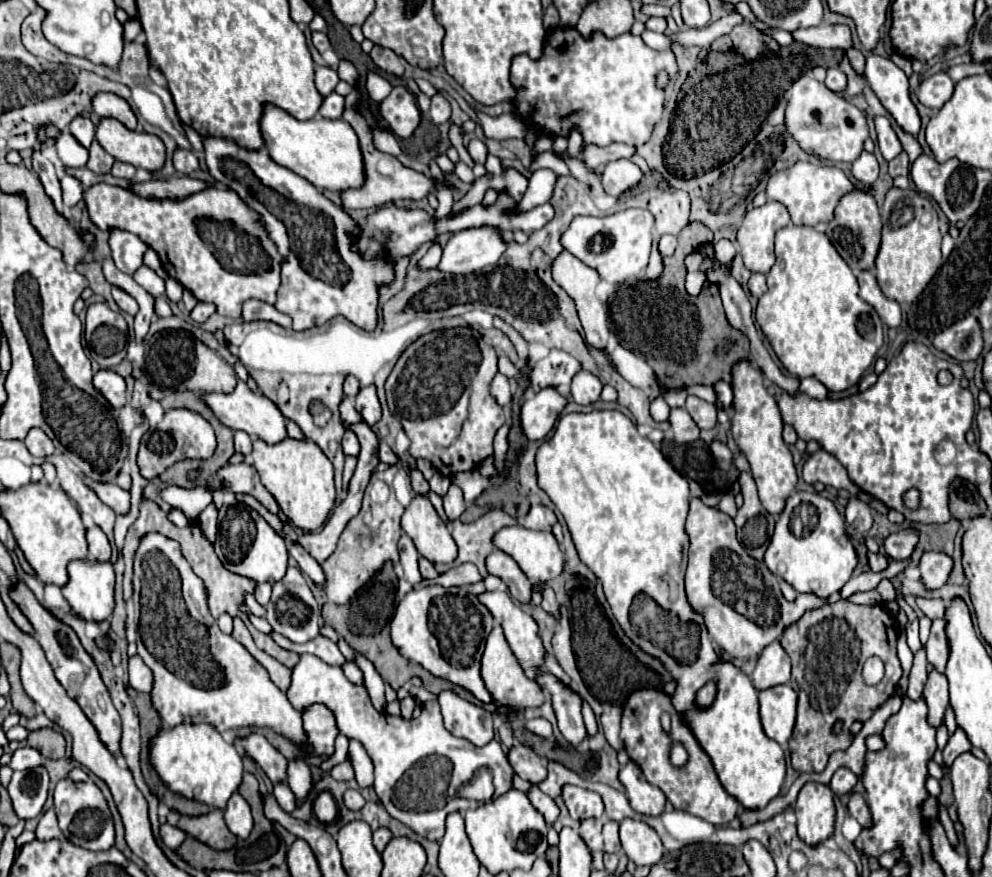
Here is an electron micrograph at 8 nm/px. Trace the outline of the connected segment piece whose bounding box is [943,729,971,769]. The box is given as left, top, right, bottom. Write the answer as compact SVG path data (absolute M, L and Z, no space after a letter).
M957 729L955 735L949 737L947 747L943 749L943 765L945 765L947 769L951 769L953 761L955 761L961 753L967 753L969 749L971 749L971 743L967 741L967 735L965 735L961 729Z

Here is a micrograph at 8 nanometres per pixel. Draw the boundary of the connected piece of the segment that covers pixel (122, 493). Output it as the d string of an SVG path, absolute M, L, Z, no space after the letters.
M83 475L83 479L85 479L87 487L89 487L103 503L107 503L115 513L127 513L127 509L129 509L129 493L127 493L125 489L121 489L121 487L115 485L115 483L93 481L93 479L89 479L89 477L85 477L85 475Z

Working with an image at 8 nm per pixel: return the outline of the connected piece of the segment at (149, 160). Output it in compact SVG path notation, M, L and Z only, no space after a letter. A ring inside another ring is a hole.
M103 117L97 125L95 139L117 161L145 171L157 171L165 163L163 141L149 133L133 133L123 123Z

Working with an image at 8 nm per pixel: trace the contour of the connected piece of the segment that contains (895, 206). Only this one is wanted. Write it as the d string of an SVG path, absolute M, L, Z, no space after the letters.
M891 187L883 203L881 219L883 237L875 259L877 283L887 299L893 299L897 303L913 303L919 297L919 293L927 287L931 277L945 263L941 253L937 211L933 209L931 201L921 197L915 189Z

